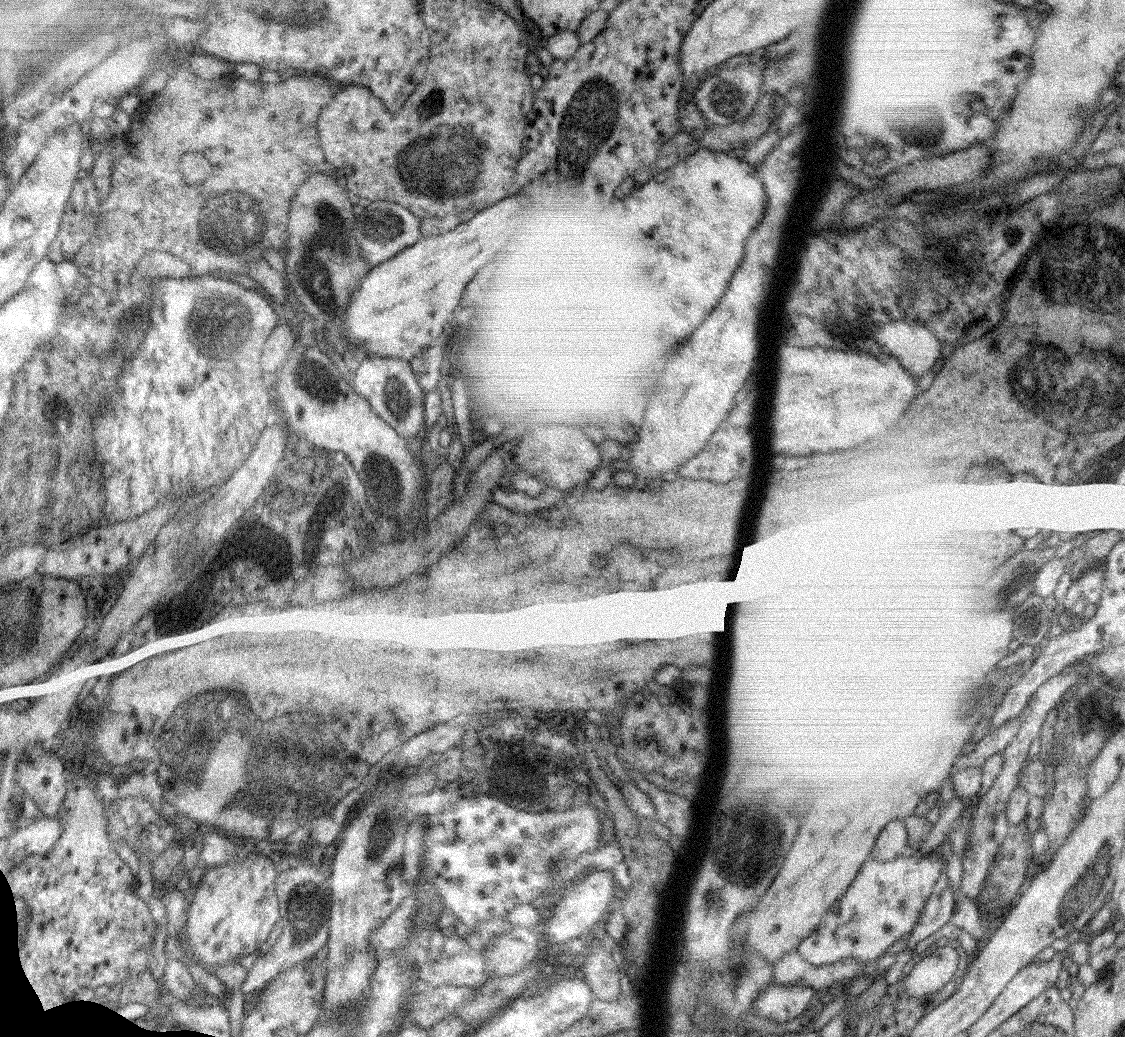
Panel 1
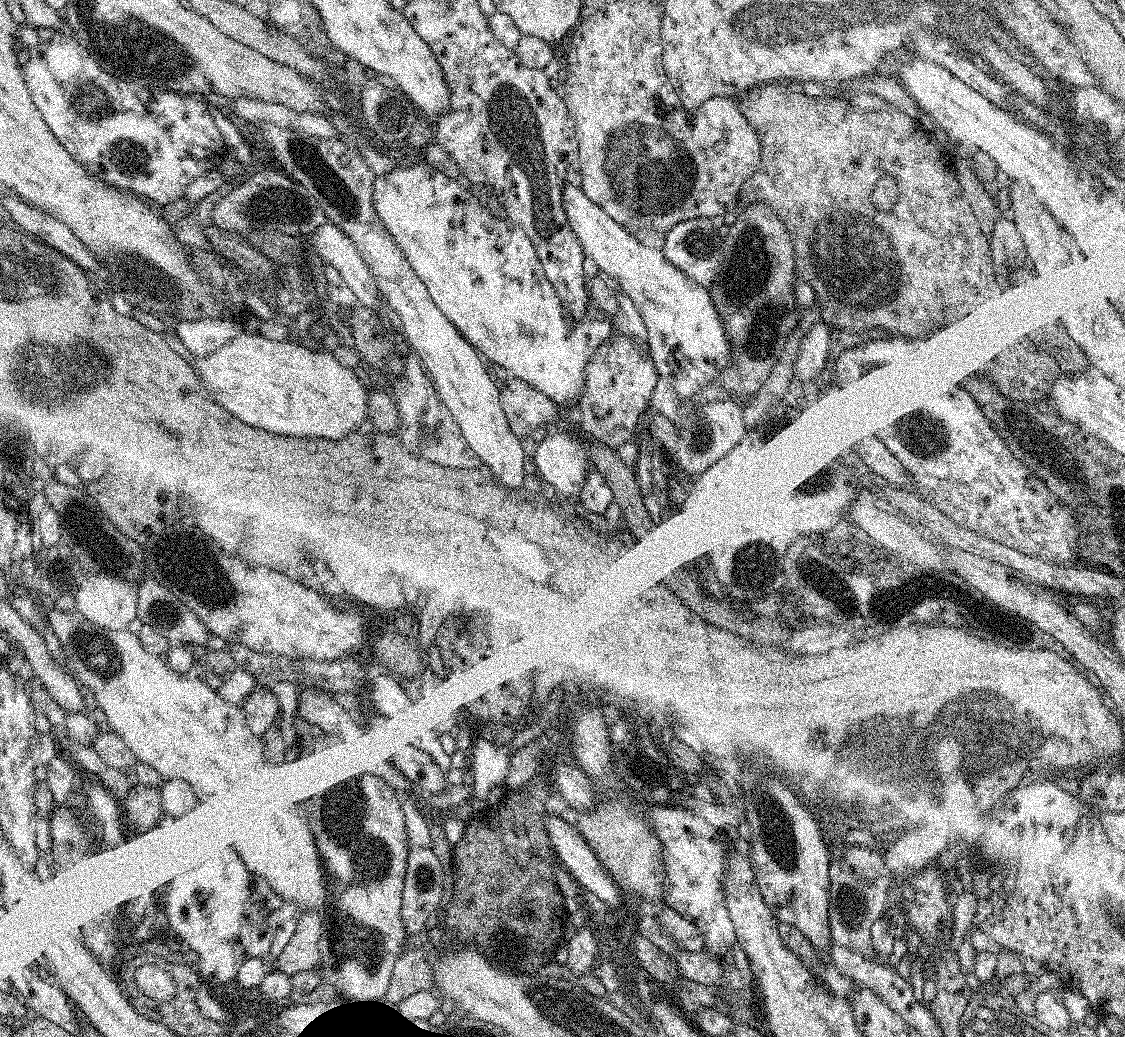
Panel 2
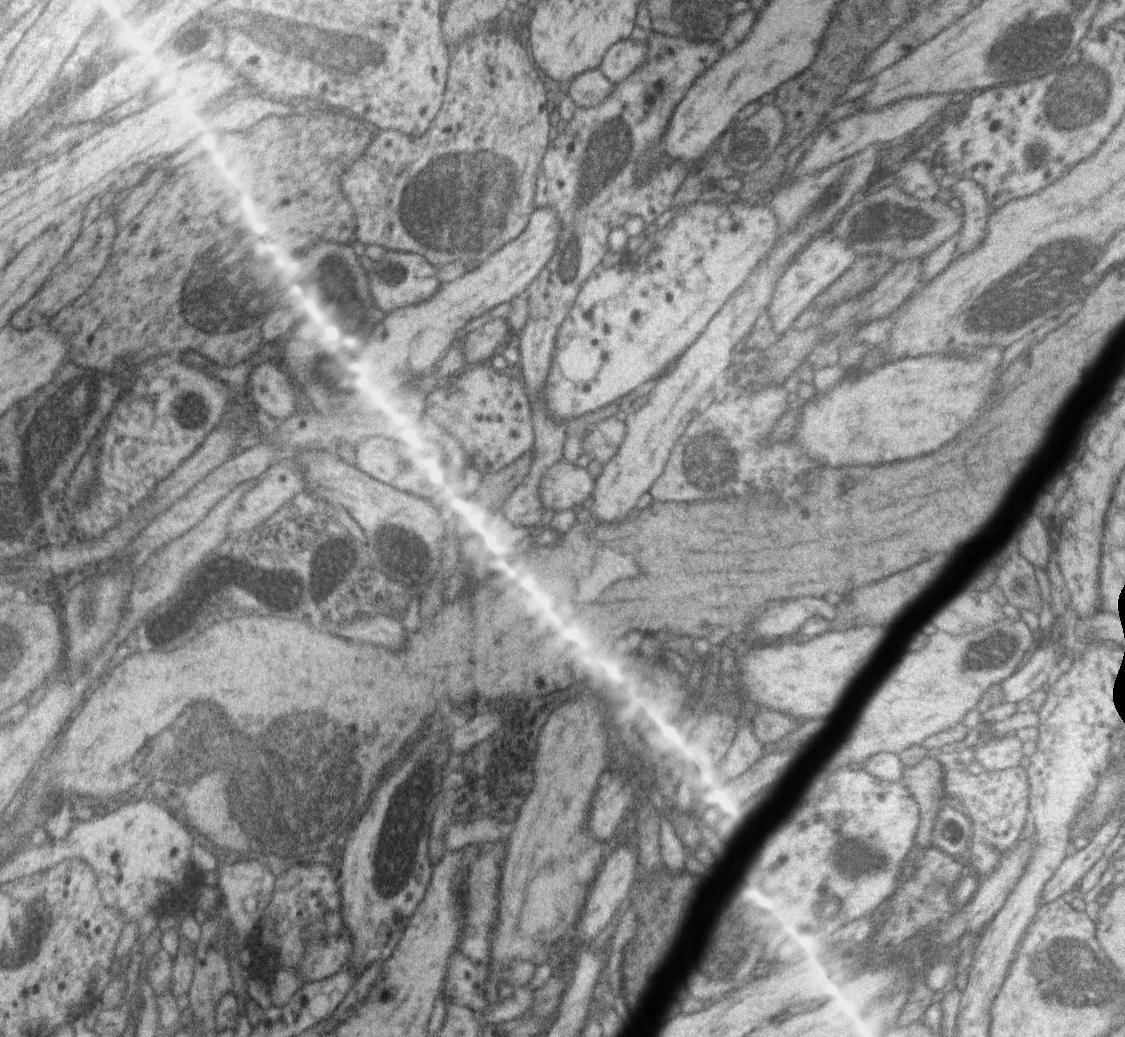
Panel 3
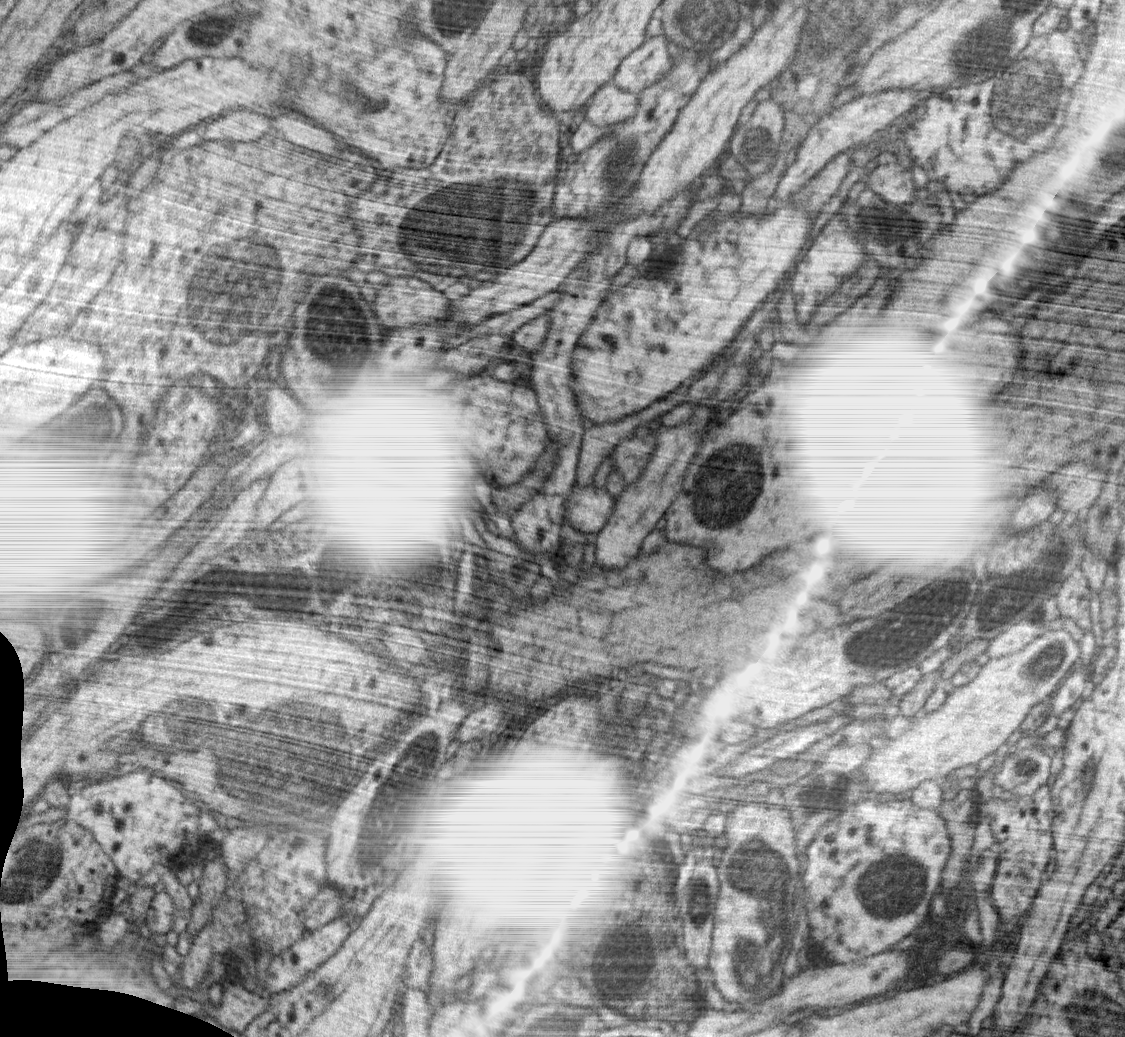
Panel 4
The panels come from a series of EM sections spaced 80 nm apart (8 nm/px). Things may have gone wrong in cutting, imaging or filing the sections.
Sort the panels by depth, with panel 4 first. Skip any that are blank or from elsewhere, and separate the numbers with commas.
4, 3, 2, 1

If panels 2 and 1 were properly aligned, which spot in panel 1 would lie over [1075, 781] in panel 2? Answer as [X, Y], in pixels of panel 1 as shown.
[106, 789]

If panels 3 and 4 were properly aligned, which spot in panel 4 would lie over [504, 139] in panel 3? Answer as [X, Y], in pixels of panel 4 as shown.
[507, 171]

